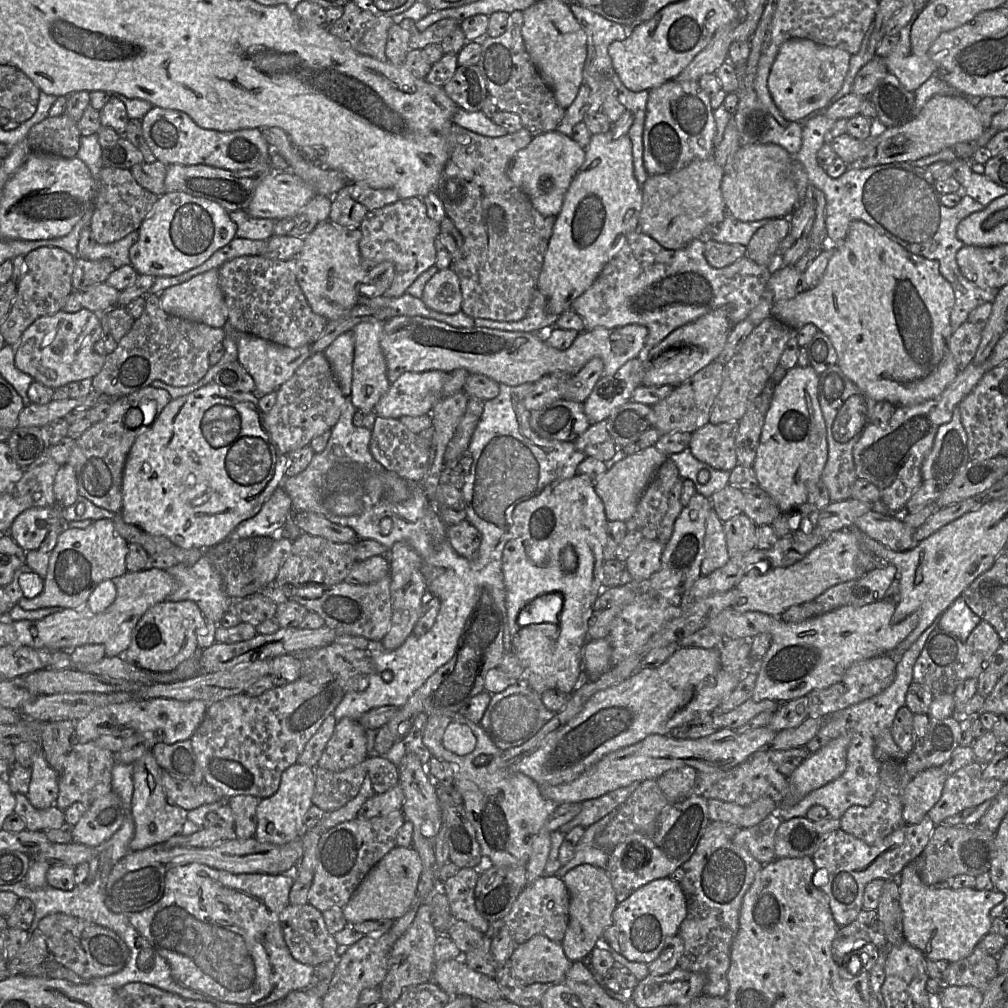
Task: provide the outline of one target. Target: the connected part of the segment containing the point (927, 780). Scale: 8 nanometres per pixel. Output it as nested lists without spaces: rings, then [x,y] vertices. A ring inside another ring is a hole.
[[[939,767],[929,768],[912,777],[902,795],[906,825],[920,823],[938,802],[948,775]]]

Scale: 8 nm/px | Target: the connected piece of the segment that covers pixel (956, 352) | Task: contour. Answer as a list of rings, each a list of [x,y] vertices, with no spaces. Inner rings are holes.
[[[965,321],[953,333],[950,349],[960,369],[973,362],[982,338],[982,329],[976,324]]]

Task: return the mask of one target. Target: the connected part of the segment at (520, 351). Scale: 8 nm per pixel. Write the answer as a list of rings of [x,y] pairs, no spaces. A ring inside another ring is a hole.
[[[398,316],[384,324],[380,346],[387,366],[387,378],[393,384],[406,372],[440,370],[451,373],[464,369],[485,375],[499,384],[518,386],[535,383],[556,372],[578,374],[594,357],[604,362],[603,376],[614,375],[627,361],[643,354],[648,329],[639,324],[617,328],[598,327],[579,333],[567,350],[551,347],[536,333],[472,327],[457,328],[424,317]]]

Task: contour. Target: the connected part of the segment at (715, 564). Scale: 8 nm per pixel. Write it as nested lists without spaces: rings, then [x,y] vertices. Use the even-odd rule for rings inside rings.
[[[714,508],[709,511],[705,530],[704,557],[700,567],[701,575],[712,573],[724,566],[730,559],[726,546],[723,522],[718,517]]]

